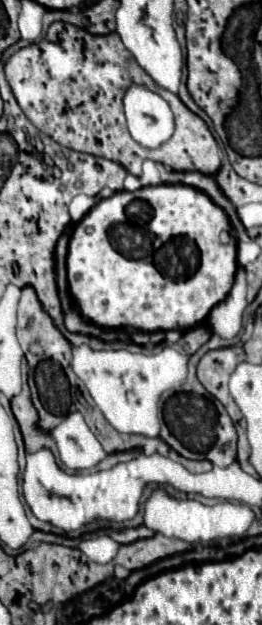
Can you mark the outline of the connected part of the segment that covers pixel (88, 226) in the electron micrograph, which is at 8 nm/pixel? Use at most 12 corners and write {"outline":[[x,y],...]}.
{"outline":[[205,193],[101,199],[67,281],[103,329],[185,331],[237,271]]}

